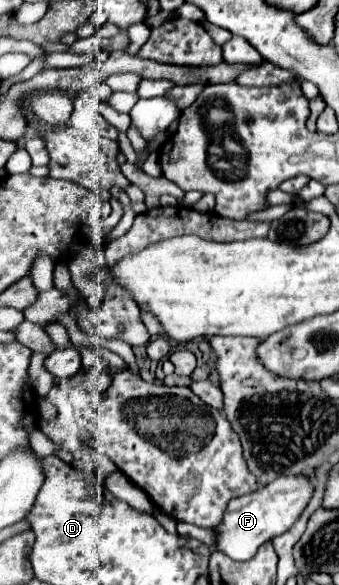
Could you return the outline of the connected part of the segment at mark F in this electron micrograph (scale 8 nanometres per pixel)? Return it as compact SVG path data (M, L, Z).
M280 476L252 494L234 498L232 502L228 502L220 526L214 528L214 550L238 562L250 560L264 542L270 542L274 536L290 530L290 526L298 520L300 512L308 504L310 496L312 486L304 476Z

